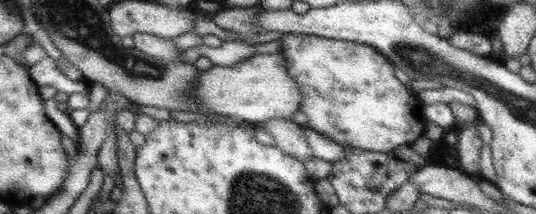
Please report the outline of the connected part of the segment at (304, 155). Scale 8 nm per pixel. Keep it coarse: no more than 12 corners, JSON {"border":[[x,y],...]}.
{"border":[[273,119],[251,126],[302,163],[314,158],[303,125]]}

